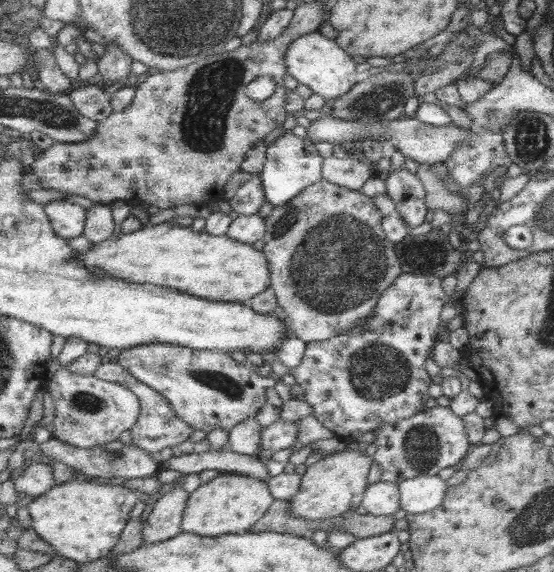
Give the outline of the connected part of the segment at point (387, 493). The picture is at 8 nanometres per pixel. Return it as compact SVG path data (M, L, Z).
M379 480L367 485L360 507L369 515L391 516L399 509L397 484Z

